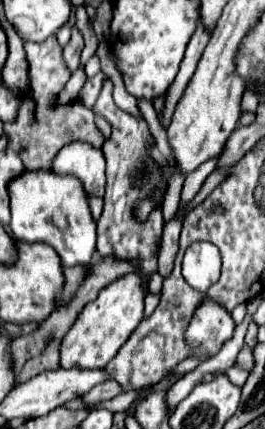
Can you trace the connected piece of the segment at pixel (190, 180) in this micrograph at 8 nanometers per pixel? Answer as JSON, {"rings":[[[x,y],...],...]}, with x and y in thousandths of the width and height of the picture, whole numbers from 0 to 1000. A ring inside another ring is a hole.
{"rings":[[[826,366],[792,371],[789,375],[758,382],[728,403],[702,410],[683,445],[675,483],[691,485],[736,459],[770,420],[815,392],[823,371]]]}

